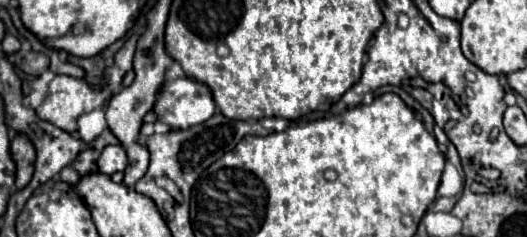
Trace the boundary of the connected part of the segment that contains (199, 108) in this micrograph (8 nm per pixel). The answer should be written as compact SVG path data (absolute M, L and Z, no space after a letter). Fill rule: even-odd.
M177 78L165 82L153 110L159 120L165 120L173 130L185 130L209 120L215 114L215 102L205 84L191 78Z

